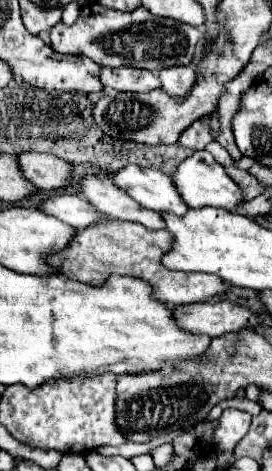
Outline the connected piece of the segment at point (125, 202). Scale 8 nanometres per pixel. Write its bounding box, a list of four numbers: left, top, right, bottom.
[78,176,164,230]

